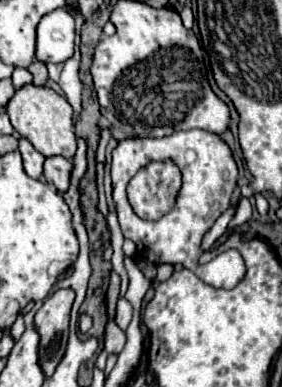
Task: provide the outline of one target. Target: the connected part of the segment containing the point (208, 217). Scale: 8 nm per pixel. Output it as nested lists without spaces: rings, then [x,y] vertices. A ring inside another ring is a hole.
[[[187,130],[187,132],[175,132],[165,138],[127,138],[117,144],[117,148],[111,154],[111,182],[113,182],[113,200],[117,218],[123,230],[123,236],[133,240],[137,244],[139,256],[147,258],[153,264],[183,264],[185,268],[193,272],[201,272],[199,268],[199,256],[201,256],[201,238],[203,234],[213,226],[213,222],[229,208],[231,194],[237,186],[237,164],[233,164],[233,154],[227,142],[205,130]],[[171,160],[177,164],[183,176],[181,190],[177,194],[177,200],[173,208],[161,216],[155,222],[141,220],[129,200],[127,200],[127,184],[129,180],[145,168],[149,162],[163,162]]]

